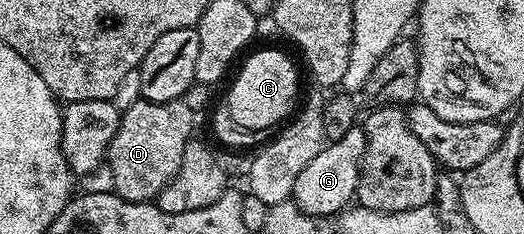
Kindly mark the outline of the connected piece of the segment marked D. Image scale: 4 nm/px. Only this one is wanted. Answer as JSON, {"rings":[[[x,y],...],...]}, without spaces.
{"rings":[[[137,97],[129,108],[121,111],[119,129],[109,146],[107,166],[111,169],[113,191],[132,203],[148,203],[156,200],[157,195],[179,173],[179,165],[183,161],[183,149],[189,140],[194,138],[193,119],[195,112],[187,109],[184,98],[166,103],[155,103]]]}

